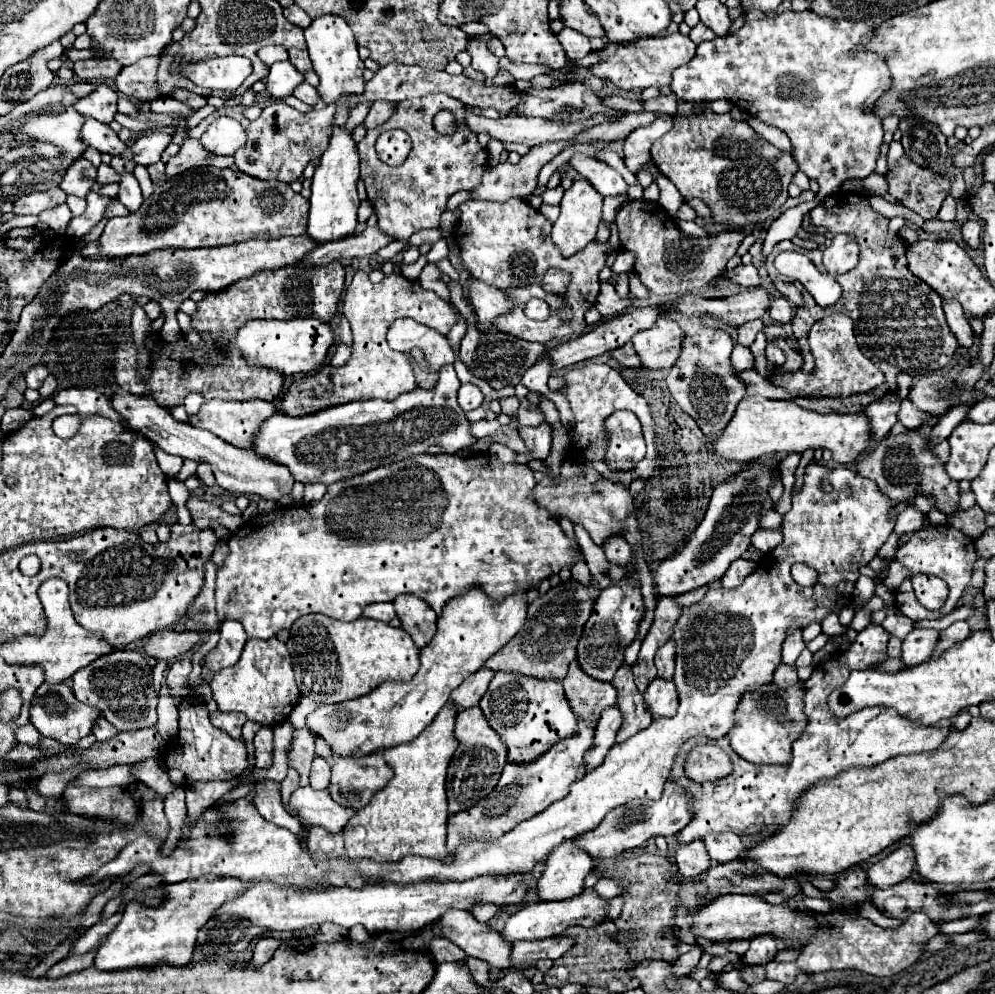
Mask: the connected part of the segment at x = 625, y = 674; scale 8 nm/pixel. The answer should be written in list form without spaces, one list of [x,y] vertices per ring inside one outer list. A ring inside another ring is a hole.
[[[623,665],[617,673],[611,685],[617,689],[617,707],[623,713],[623,723],[617,733],[617,743],[633,737],[637,731],[651,725],[651,713],[645,707],[643,695],[637,691],[633,683],[633,673],[629,665]]]

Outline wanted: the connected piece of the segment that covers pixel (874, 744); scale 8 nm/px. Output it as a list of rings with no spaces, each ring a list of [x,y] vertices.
[[[871,623],[857,635],[857,639],[849,645],[847,651],[837,651],[835,655],[831,655],[829,661],[813,669],[811,677],[805,681],[805,699],[803,699],[807,727],[792,745],[791,765],[785,767],[753,765],[731,751],[731,745],[725,735],[713,743],[731,753],[733,773],[715,783],[695,783],[687,779],[683,773],[683,763],[687,759],[689,749],[699,745],[699,743],[691,743],[689,739],[689,743],[683,749],[679,749],[679,755],[675,757],[669,775],[669,781],[679,783],[687,791],[691,803],[691,815],[693,815],[691,823],[677,833],[677,841],[681,845],[689,845],[691,841],[703,839],[709,833],[731,831],[735,835],[757,835],[769,825],[777,825],[777,827],[787,825],[789,819],[793,817],[799,797],[807,789],[811,789],[811,785],[831,779],[851,767],[875,767],[897,755],[911,755],[911,753],[939,749],[943,739],[951,731],[951,719],[943,719],[935,725],[921,725],[901,717],[895,709],[889,707],[863,707],[863,711],[855,711],[847,715],[847,719],[837,719],[831,715],[827,707],[827,699],[831,691],[841,687],[851,671],[875,669],[877,663],[883,663],[887,659],[889,637],[891,635],[881,625]]]

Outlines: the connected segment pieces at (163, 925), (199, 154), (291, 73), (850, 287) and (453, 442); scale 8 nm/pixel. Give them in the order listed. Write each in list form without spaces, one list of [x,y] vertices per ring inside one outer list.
[[[207,875],[203,879],[167,883],[167,903],[163,903],[163,907],[143,907],[143,903],[129,901],[121,923],[99,947],[95,955],[95,967],[101,971],[113,971],[129,969],[133,965],[153,967],[161,961],[167,961],[175,967],[187,965],[191,961],[199,929],[215,915],[215,911],[225,903],[225,899],[235,899],[235,895],[239,895],[239,891],[249,885],[253,883]]]
[[[185,139],[179,153],[175,157],[171,157],[165,165],[165,173],[163,177],[165,179],[171,179],[187,169],[193,169],[193,167],[203,167],[203,165],[213,165],[213,167],[235,167],[233,163],[233,157],[217,157],[217,155],[211,155],[207,153],[201,143],[197,139]]]
[[[279,61],[271,65],[271,73],[267,77],[267,91],[273,99],[287,97],[293,93],[297,85],[303,83],[303,75],[291,61]]]
[[[839,191],[823,201],[825,203],[809,211],[811,223],[825,227],[831,233],[853,233],[861,247],[861,261],[853,271],[837,279],[843,289],[837,305],[819,307],[809,293],[801,293],[805,305],[797,307],[797,313],[791,321],[791,329],[799,345],[807,343],[807,335],[813,323],[821,321],[827,315],[843,313],[849,315],[855,323],[863,321],[863,327],[855,327],[857,343],[863,349],[865,357],[885,373],[885,383],[889,385],[891,393],[897,389],[895,377],[899,373],[909,373],[915,377],[943,369],[953,359],[959,341],[947,327],[941,297],[931,287],[921,283],[921,279],[915,279],[915,275],[909,273],[909,245],[899,237],[887,235],[889,219],[873,211],[865,195]]]
[[[445,365],[435,389],[415,389],[395,401],[345,403],[343,407],[329,407],[327,411],[319,411],[319,415],[303,415],[299,419],[277,413],[259,429],[253,451],[287,465],[291,475],[303,485],[331,485],[379,465],[425,453],[431,445],[441,445],[447,453],[457,453],[475,443],[475,437],[469,433],[471,423],[457,403],[459,387],[461,381],[453,365]]]

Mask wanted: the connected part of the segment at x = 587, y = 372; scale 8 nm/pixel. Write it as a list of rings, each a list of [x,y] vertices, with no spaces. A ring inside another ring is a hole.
[[[587,363],[587,365],[579,365],[575,369],[571,369],[567,375],[567,387],[563,389],[563,393],[567,395],[569,403],[571,403],[571,411],[575,413],[575,445],[573,449],[577,451],[577,461],[581,461],[583,465],[591,465],[595,467],[603,477],[609,477],[609,479],[615,479],[623,485],[629,485],[635,477],[643,477],[643,479],[649,479],[649,475],[653,473],[655,469],[655,459],[657,459],[657,451],[655,451],[655,423],[653,423],[653,417],[649,413],[649,407],[647,407],[647,401],[635,393],[627,383],[625,379],[615,371],[611,369],[609,365],[599,365],[599,363]],[[619,409],[627,409],[631,413],[635,413],[641,421],[641,427],[643,427],[643,437],[645,437],[645,443],[647,443],[647,455],[643,461],[639,461],[639,467],[633,467],[631,471],[623,471],[623,473],[613,473],[607,465],[605,465],[605,449],[607,449],[607,443],[603,443],[603,423],[607,417],[611,417],[615,411]]]

